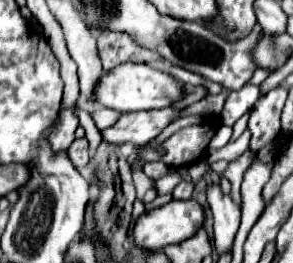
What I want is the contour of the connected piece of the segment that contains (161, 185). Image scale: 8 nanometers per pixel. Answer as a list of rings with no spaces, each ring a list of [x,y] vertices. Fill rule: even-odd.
[[[167,174],[167,176],[163,176],[163,178],[159,178],[159,180],[155,180],[155,190],[157,190],[157,194],[169,194],[169,192],[173,192],[173,188],[177,186],[177,176],[171,176],[171,174]]]

